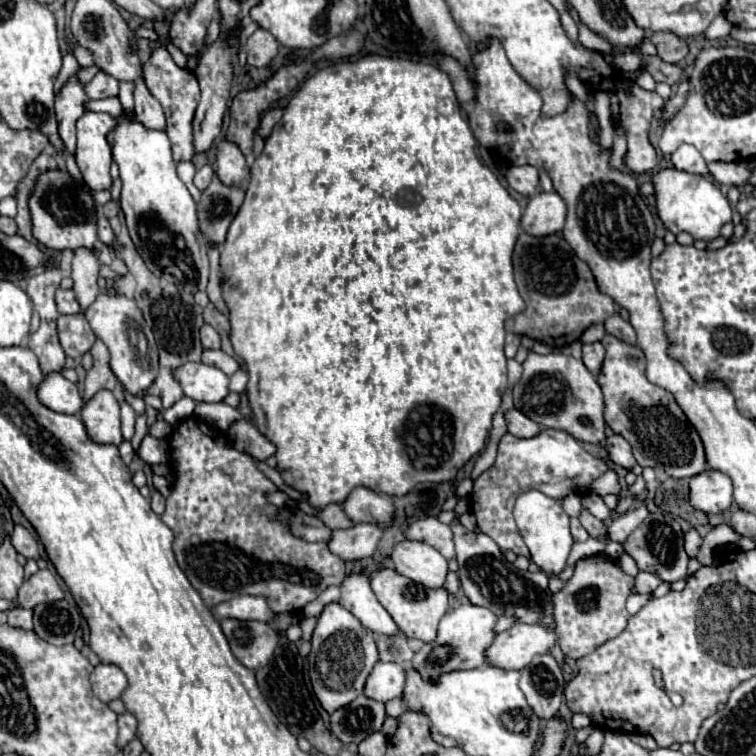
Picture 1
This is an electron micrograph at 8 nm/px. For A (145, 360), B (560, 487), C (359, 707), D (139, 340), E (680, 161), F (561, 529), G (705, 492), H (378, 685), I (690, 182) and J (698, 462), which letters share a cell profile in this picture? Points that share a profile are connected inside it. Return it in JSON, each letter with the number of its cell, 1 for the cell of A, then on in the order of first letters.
{"A":1,"B":2,"C":3,"D":1,"E":4,"F":5,"G":6,"H":7,"I":8,"J":9}

